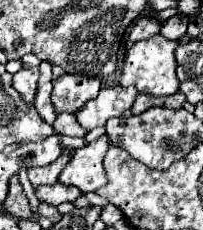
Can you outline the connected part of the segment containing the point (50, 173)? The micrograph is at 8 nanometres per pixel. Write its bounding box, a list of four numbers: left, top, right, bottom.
[29,150,71,188]

